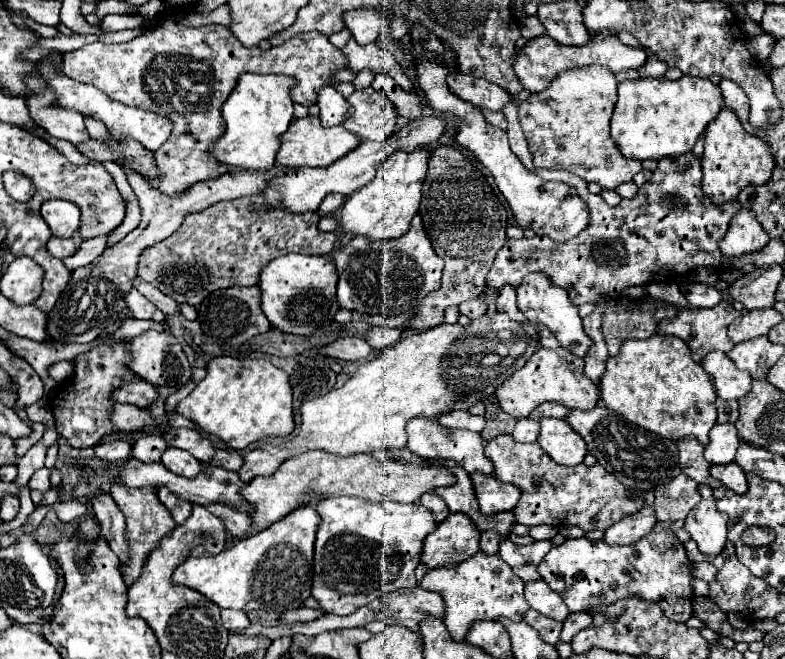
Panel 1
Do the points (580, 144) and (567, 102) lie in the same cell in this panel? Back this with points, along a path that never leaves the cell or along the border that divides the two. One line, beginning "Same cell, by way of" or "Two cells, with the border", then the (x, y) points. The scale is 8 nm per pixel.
Same cell, by way of (584, 133)

